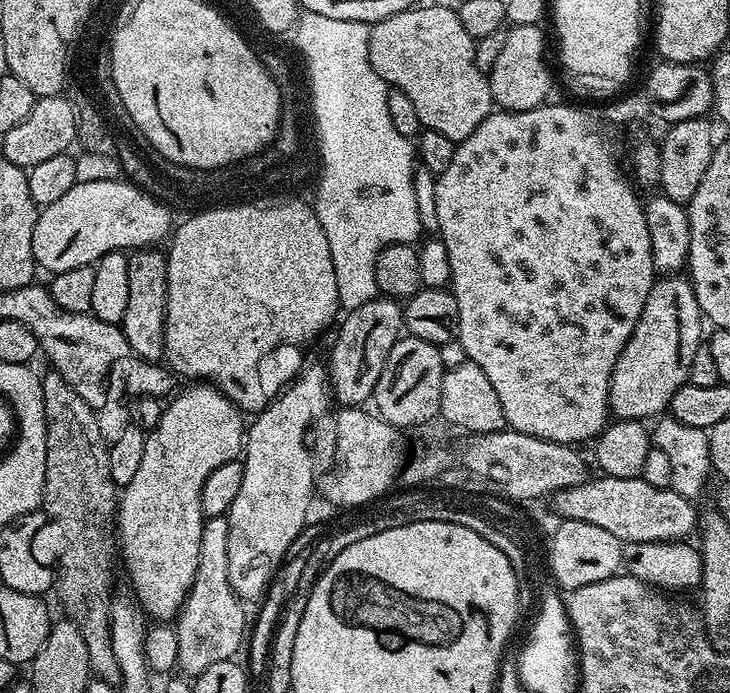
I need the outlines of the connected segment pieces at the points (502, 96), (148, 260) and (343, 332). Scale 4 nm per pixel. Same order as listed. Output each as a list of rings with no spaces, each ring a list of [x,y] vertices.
[[[513,24],[506,31],[506,43],[502,45],[502,51],[498,53],[498,59],[494,62],[492,71],[487,73],[490,82],[490,94],[493,105],[497,109],[506,112],[521,112],[522,110],[534,110],[549,99],[548,87],[552,80],[548,77],[548,64],[544,61],[544,32],[540,24],[522,26]]]
[[[156,246],[129,251],[127,257],[130,266],[130,299],[122,321],[126,342],[130,342],[130,346],[142,359],[160,362],[164,360],[168,257]]]
[[[377,298],[366,302],[366,306],[358,306],[347,313],[344,321],[339,321],[335,329],[336,341],[332,344],[332,353],[326,359],[328,382],[335,403],[340,406],[364,406],[375,397],[378,378],[382,378],[382,370],[386,366],[386,358],[390,358],[390,350],[394,350],[394,342],[398,342],[404,332],[404,309],[391,298]]]

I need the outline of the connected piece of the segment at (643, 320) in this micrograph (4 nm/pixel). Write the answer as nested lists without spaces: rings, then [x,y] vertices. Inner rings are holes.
[[[664,274],[653,283],[646,298],[646,306],[634,326],[634,334],[630,334],[626,346],[622,346],[622,354],[610,378],[608,407],[613,417],[644,422],[647,421],[647,416],[659,417],[671,405],[674,394],[683,384],[688,383],[690,362],[694,362],[694,354],[702,347],[700,320],[702,321],[702,313],[698,306],[698,298],[687,275]]]

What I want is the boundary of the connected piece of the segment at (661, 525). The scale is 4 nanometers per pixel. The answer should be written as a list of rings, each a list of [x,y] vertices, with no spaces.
[[[603,474],[595,478],[583,480],[578,486],[570,489],[572,496],[571,519],[578,522],[590,522],[590,526],[598,526],[625,545],[641,544],[651,540],[661,542],[684,542],[688,535],[698,528],[697,505],[693,501],[682,498],[674,489],[650,486],[650,482],[634,478],[614,478]]]

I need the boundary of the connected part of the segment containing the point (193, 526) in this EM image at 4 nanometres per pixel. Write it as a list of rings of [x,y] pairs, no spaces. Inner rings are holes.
[[[196,382],[188,387],[192,388],[181,387],[180,397],[178,392],[175,398],[164,404],[164,413],[158,426],[147,433],[142,463],[132,481],[123,485],[114,517],[114,528],[116,524],[116,532],[120,535],[118,556],[124,559],[124,568],[132,583],[131,595],[143,608],[145,617],[156,622],[175,621],[194,582],[206,519],[200,501],[206,478],[214,474],[218,466],[237,459],[246,444],[246,416],[233,400],[207,382]]]

